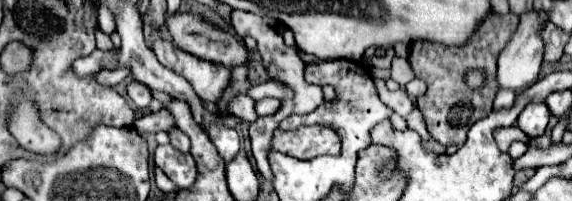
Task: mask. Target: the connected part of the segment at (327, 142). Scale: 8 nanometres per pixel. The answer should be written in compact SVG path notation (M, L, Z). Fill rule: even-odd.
M322 125L302 126L288 133L280 133L280 129L276 129L272 145L280 153L304 161L320 155L340 153L338 135L330 127L322 127Z

